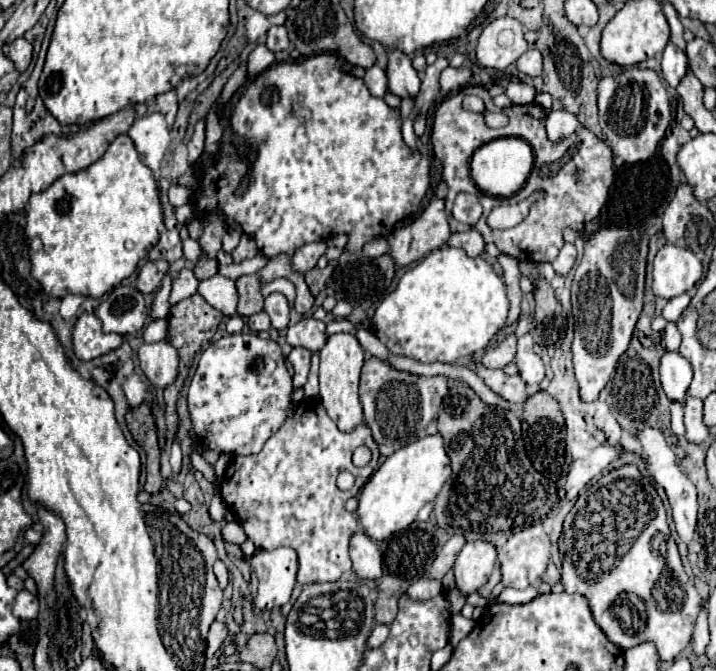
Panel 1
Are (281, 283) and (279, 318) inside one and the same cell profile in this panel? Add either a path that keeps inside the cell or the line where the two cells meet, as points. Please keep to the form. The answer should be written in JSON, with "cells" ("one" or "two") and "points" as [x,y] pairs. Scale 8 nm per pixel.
{"cells":"two","points":[[274,292],[284,294],[284,296],[288,300],[288,305],[291,308]]}

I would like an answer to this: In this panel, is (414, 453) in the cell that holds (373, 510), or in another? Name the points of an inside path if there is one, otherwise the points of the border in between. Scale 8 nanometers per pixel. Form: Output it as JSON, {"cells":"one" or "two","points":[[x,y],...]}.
{"cells":"one","points":[[399,507]]}

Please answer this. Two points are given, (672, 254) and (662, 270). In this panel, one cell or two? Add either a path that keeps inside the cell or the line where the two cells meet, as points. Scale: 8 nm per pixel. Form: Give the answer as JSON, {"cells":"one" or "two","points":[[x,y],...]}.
{"cells":"one","points":[[667,262]]}

